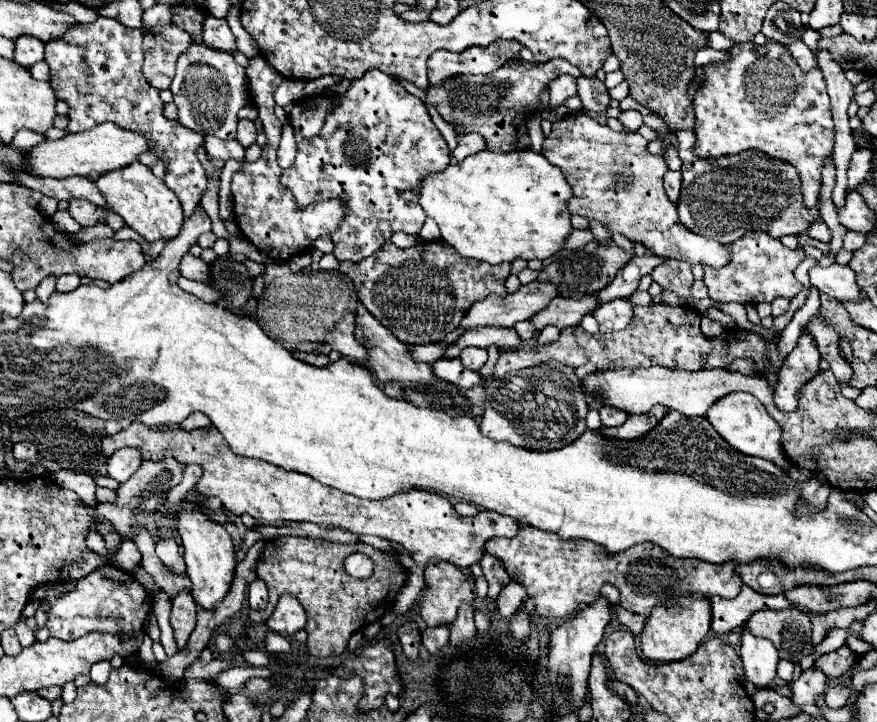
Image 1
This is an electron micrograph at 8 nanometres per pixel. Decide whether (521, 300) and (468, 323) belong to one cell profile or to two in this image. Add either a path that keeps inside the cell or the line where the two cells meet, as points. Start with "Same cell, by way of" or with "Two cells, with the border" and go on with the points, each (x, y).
Same cell, by way of (494, 310)

